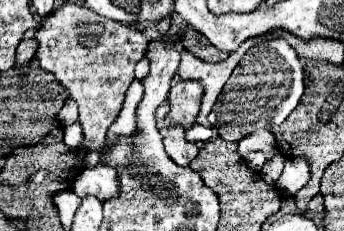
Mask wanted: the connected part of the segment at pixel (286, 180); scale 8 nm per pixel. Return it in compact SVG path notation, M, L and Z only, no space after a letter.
M302 157L287 158L276 187L290 196L295 196L311 180L311 168Z

